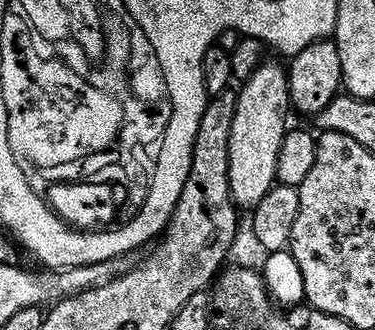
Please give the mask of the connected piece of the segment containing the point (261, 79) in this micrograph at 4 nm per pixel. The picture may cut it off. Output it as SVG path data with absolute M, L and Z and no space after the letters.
M266 63L255 70L239 90L238 105L228 125L230 198L239 208L260 206L266 194L275 190L278 152L286 134L281 109L288 95L285 79L283 70L273 69Z

